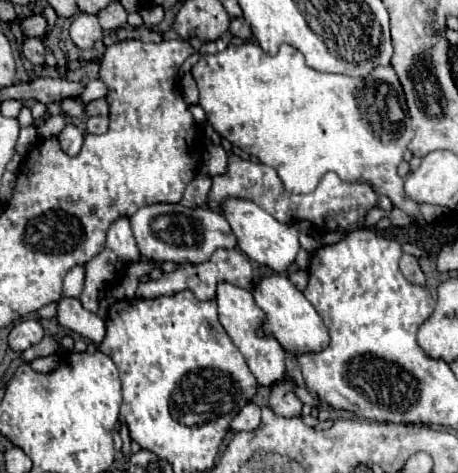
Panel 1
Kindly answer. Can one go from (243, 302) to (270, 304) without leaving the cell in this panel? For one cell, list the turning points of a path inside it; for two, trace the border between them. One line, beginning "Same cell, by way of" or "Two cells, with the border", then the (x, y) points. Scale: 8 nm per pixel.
Two cells, with the border (251, 289), (256, 305), (265, 314), (265, 323), (260, 330), (261, 334), (272, 334), (286, 351)

